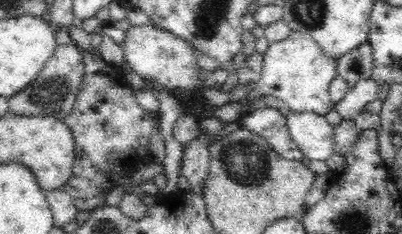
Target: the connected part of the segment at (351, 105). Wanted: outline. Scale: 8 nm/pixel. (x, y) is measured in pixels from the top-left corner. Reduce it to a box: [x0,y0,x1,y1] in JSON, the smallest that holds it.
[333,79,379,121]

